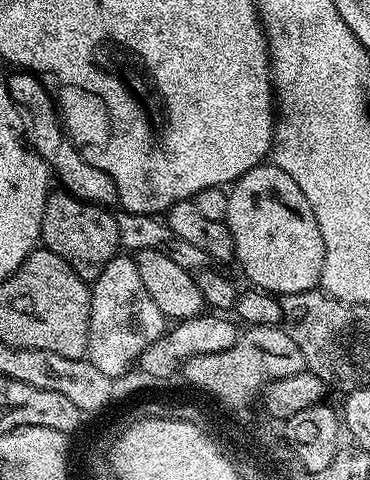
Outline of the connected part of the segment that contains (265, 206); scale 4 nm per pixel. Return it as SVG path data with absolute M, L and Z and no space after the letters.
M262 162L237 178L236 183L227 189L227 193L228 205L224 220L234 238L235 263L240 263L240 268L248 279L247 283L267 292L274 292L279 297L315 289L320 283L324 265L322 230L314 218L310 202L306 202L306 194L298 190L298 182L294 182L294 178L290 178L290 174L286 174L286 170L282 170L274 162Z

